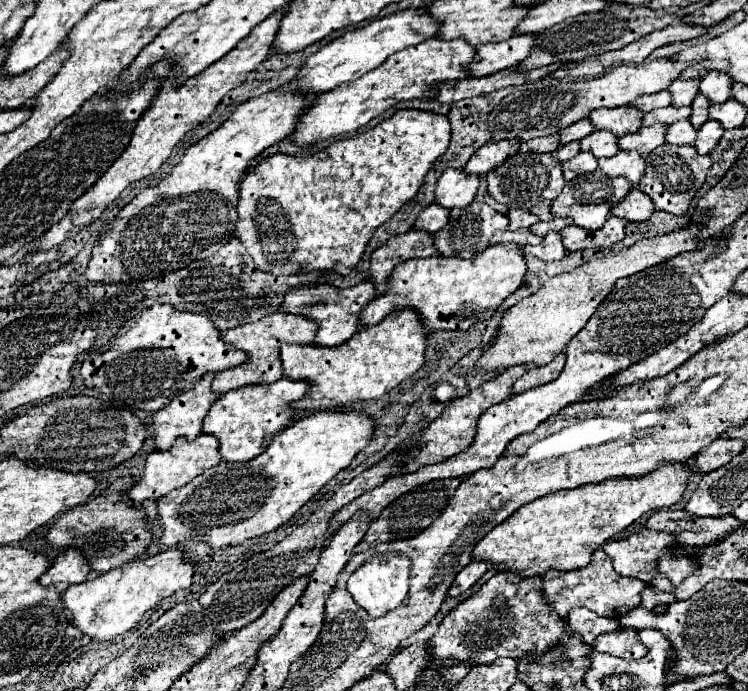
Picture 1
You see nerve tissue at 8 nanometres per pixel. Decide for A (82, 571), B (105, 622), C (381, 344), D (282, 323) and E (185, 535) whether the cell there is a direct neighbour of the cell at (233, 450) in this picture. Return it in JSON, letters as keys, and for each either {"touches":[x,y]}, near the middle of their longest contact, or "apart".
{"A":"apart","B":"apart","C":{"touches":[300,380]},"D":{"touches":[253,384]},"E":{"touches":[262,452]}}

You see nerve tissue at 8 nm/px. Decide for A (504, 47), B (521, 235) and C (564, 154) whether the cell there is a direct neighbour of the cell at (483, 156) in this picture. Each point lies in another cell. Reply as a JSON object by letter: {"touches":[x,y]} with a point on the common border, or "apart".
{"A":"apart","B":"apart","C":"apart"}

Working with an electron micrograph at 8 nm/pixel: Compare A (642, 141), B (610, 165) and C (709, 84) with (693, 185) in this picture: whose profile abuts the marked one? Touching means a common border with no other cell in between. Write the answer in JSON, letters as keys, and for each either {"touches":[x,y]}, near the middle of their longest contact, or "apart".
{"A":{"touches":[656,148]},"B":{"touches":[644,171]},"C":"apart"}

